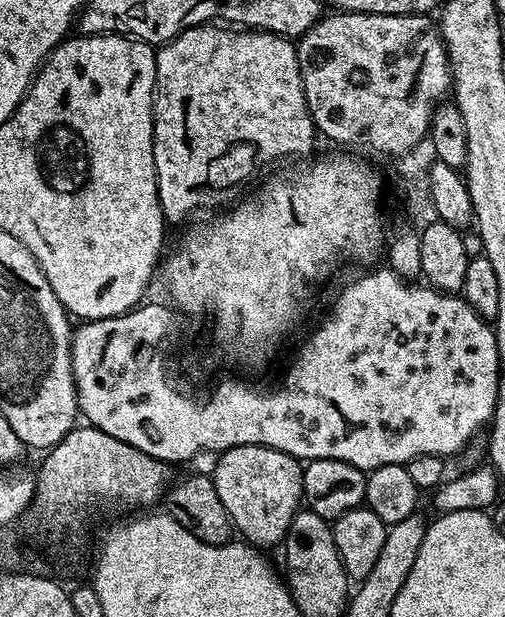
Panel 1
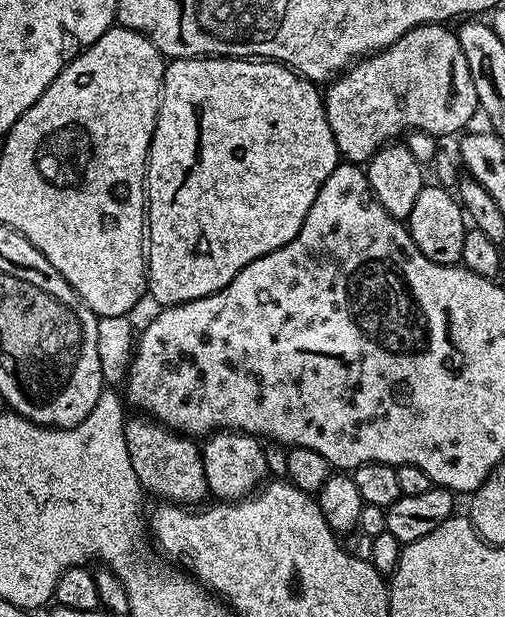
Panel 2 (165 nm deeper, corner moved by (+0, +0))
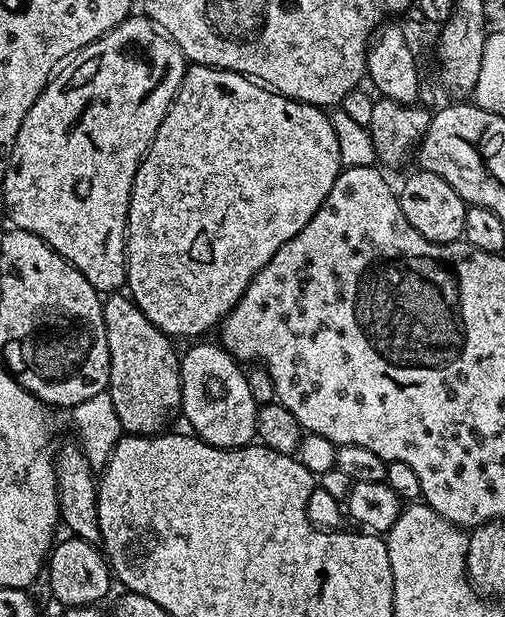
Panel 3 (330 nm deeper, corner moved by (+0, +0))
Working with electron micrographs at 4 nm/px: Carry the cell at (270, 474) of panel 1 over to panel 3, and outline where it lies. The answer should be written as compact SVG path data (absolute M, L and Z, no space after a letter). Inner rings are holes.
M196 342L192 349L180 358L180 406L193 433L215 448L244 448L257 439L256 409L258 407L254 394L250 394L248 373L223 347Z

